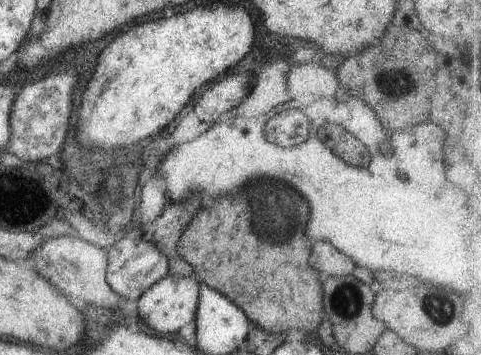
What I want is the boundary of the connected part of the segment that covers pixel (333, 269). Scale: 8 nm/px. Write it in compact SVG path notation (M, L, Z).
M324 241L314 243L310 257L308 257L308 265L325 277L351 275L356 267L348 257L334 251L334 247Z

